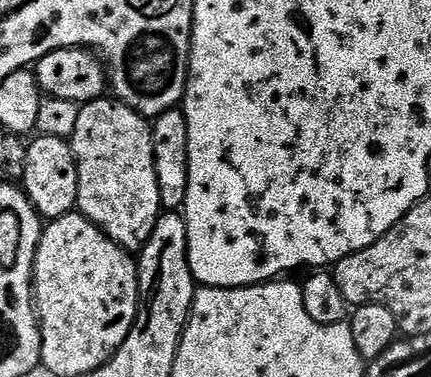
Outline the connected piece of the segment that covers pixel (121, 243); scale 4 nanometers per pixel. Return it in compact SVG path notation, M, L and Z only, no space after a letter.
M113 98L90 100L88 104L80 105L81 113L79 122L75 122L75 134L71 138L73 156L77 159L77 208L81 215L87 217L92 224L97 225L117 243L120 248L126 250L140 250L144 247L152 232L156 228L157 219L162 215L161 199L159 198L159 182L155 174L155 158L153 157L153 129L150 121L141 116L135 110L131 110L126 104Z

